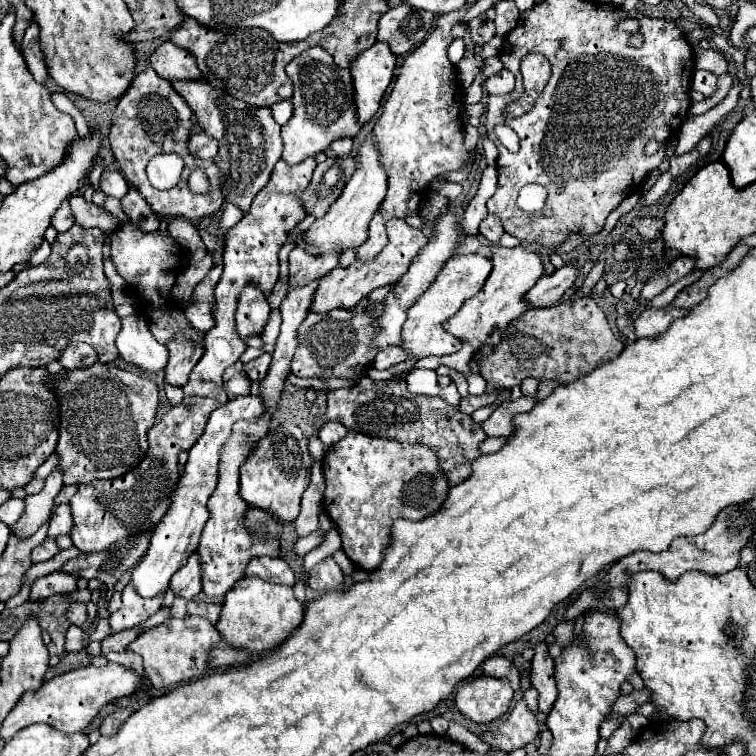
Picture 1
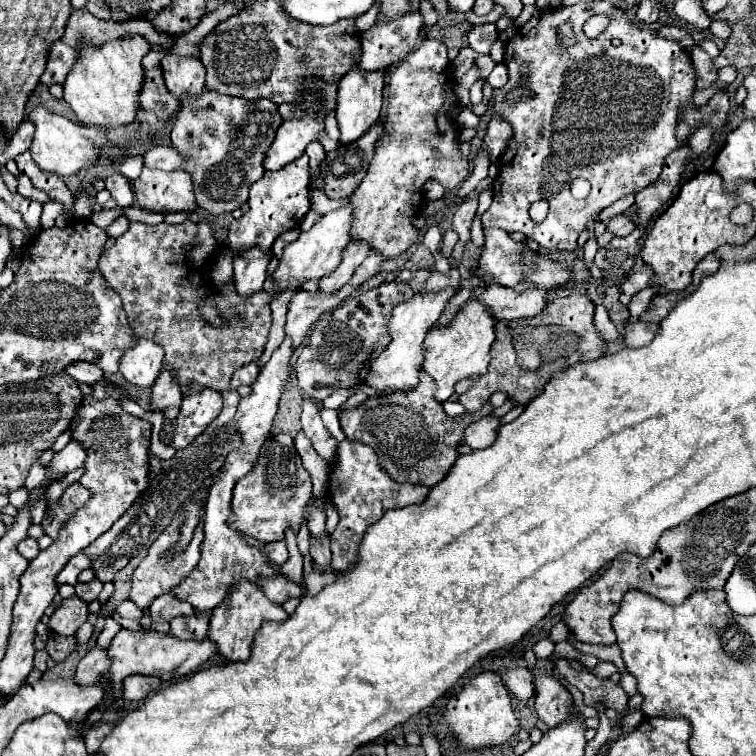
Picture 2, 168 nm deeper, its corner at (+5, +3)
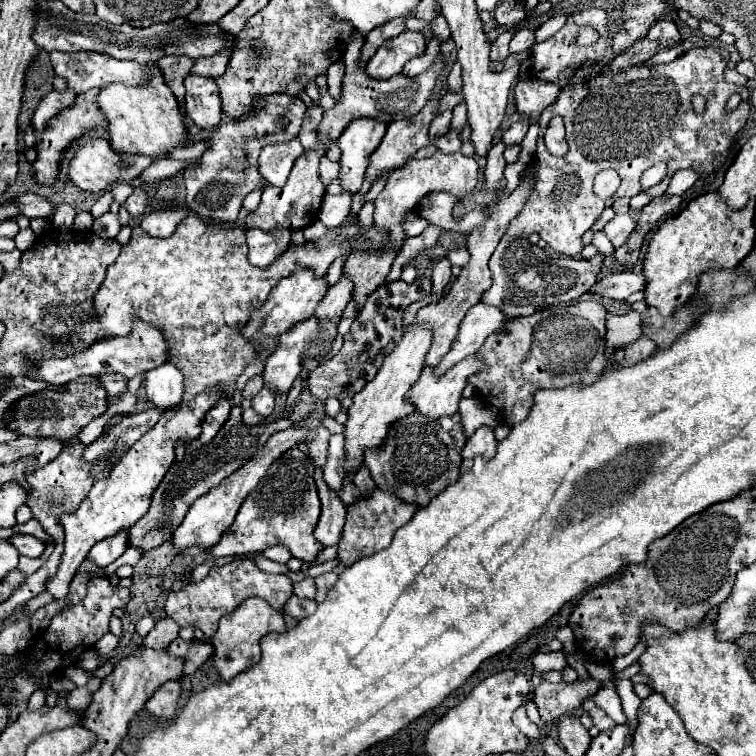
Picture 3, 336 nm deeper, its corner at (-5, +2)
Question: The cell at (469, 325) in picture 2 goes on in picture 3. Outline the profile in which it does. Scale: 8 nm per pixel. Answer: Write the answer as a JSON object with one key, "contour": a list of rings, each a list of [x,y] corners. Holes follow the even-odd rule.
{"contour":[[[478,354],[464,358],[442,376],[434,376],[432,368],[424,368],[420,380],[408,390],[408,402],[416,406],[416,412],[426,414],[430,420],[452,416],[458,412],[458,402],[468,384],[468,376],[476,370],[484,370],[484,362],[480,362]]]}

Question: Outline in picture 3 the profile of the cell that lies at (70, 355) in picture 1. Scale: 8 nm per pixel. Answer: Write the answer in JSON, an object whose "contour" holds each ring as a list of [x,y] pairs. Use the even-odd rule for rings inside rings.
{"contour":[[[104,374],[100,376],[108,396],[118,396],[118,394],[124,394],[126,392],[126,384],[128,384],[128,378],[120,376],[120,374]]]}

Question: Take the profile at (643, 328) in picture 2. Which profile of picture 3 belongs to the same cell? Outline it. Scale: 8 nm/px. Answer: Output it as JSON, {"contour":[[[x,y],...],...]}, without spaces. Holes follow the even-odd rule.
{"contour":[[[638,338],[632,346],[626,348],[626,364],[632,366],[632,364],[638,364],[646,358],[650,358],[652,354],[656,352],[656,344],[650,340],[650,338]]]}

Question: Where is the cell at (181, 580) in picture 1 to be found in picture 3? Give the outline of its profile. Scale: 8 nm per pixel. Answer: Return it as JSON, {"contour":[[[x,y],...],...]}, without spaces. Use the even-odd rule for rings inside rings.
{"contour":[[[164,618],[164,620],[158,622],[158,624],[154,626],[154,630],[144,638],[142,648],[164,650],[164,648],[168,648],[168,644],[170,644],[172,640],[178,638],[178,630],[180,630],[180,628],[176,626],[176,622],[172,622],[170,618]]]}

